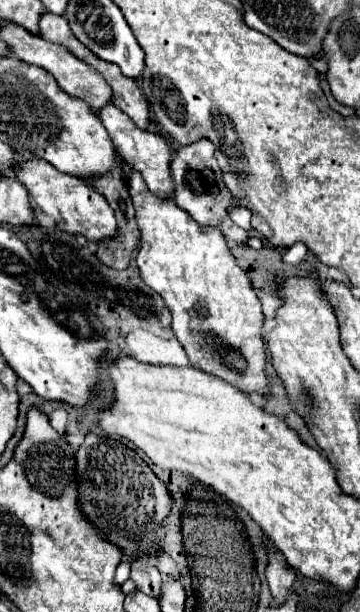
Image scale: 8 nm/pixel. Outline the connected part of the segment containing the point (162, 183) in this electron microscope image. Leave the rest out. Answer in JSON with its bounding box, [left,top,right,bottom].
[101,105,175,199]

